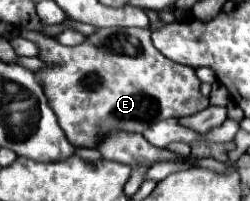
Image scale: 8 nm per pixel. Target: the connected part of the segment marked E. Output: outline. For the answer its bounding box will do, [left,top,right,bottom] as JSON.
[20,29,208,149]

